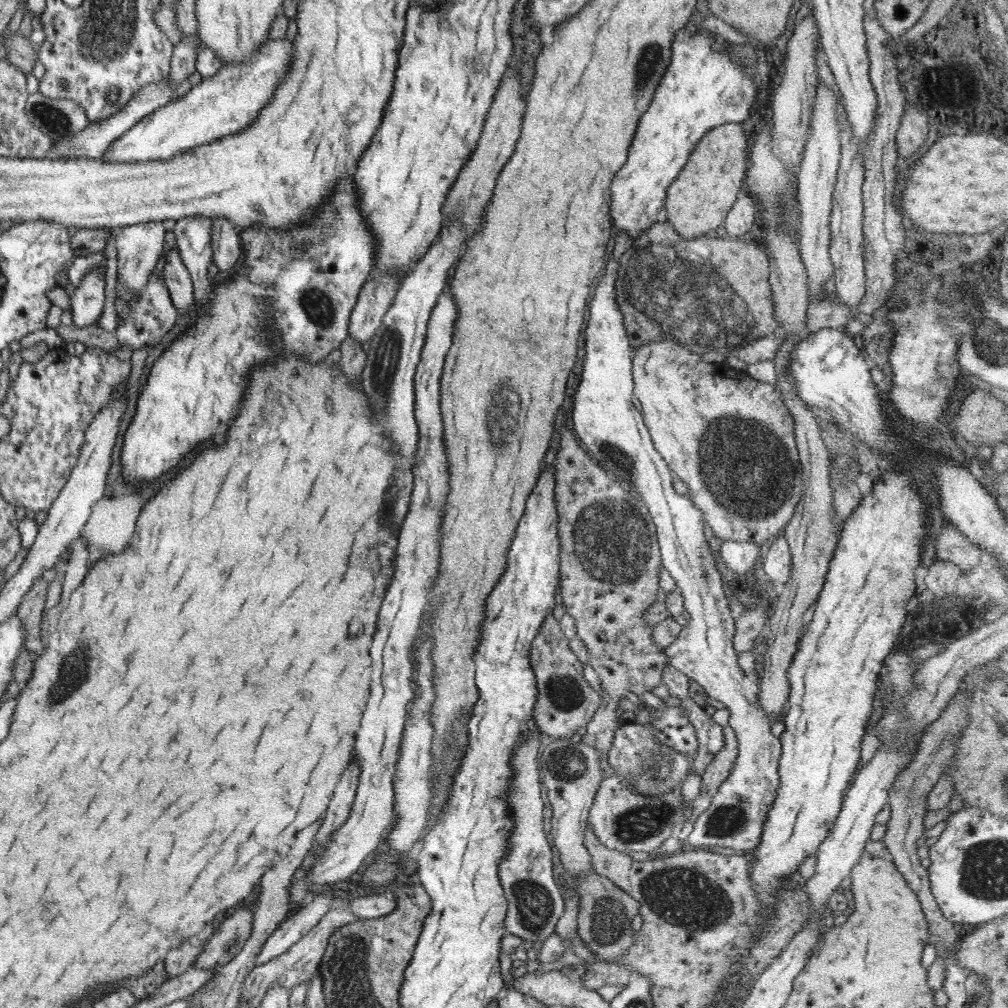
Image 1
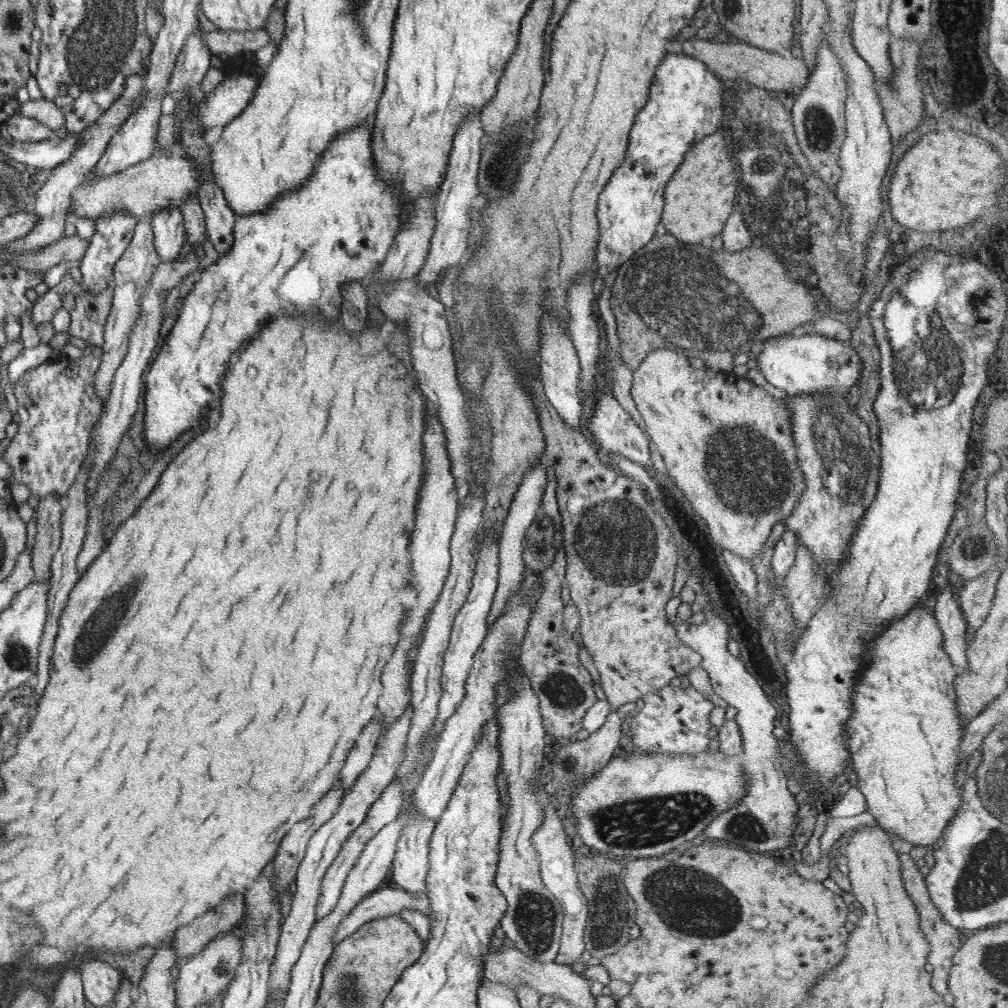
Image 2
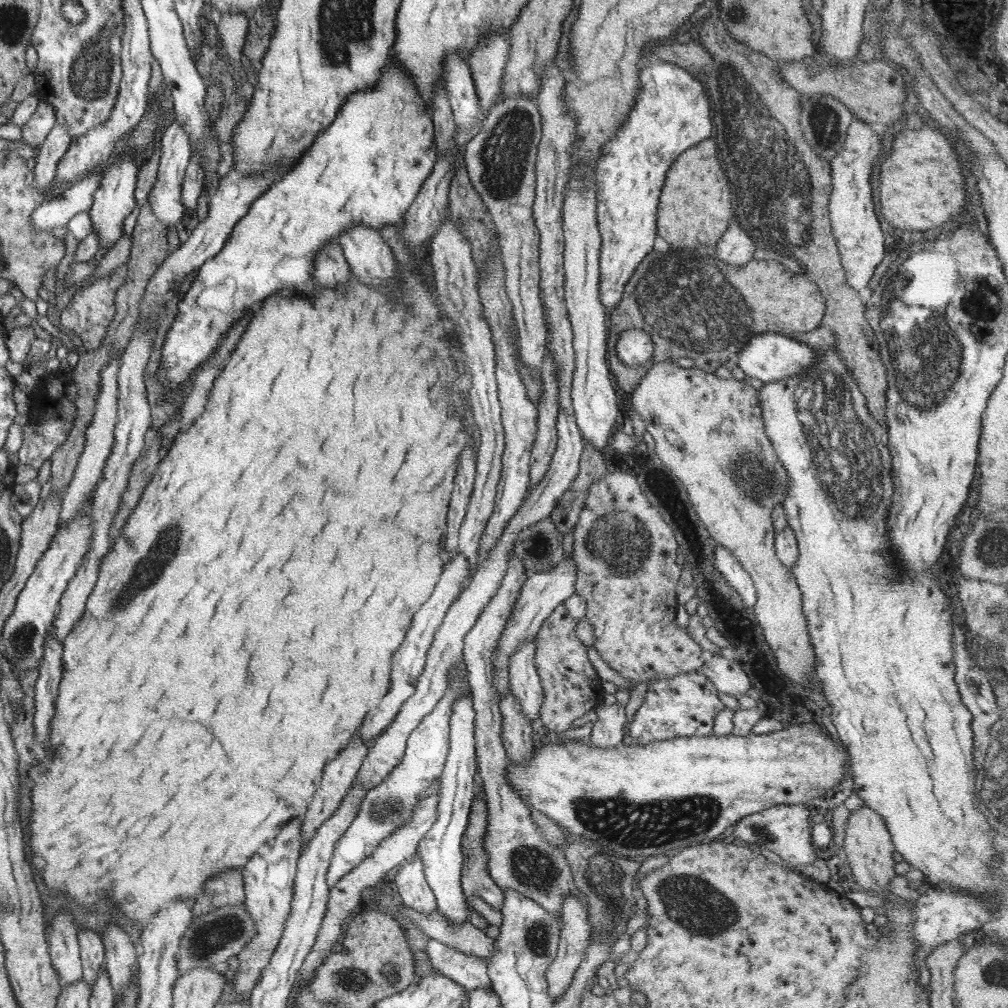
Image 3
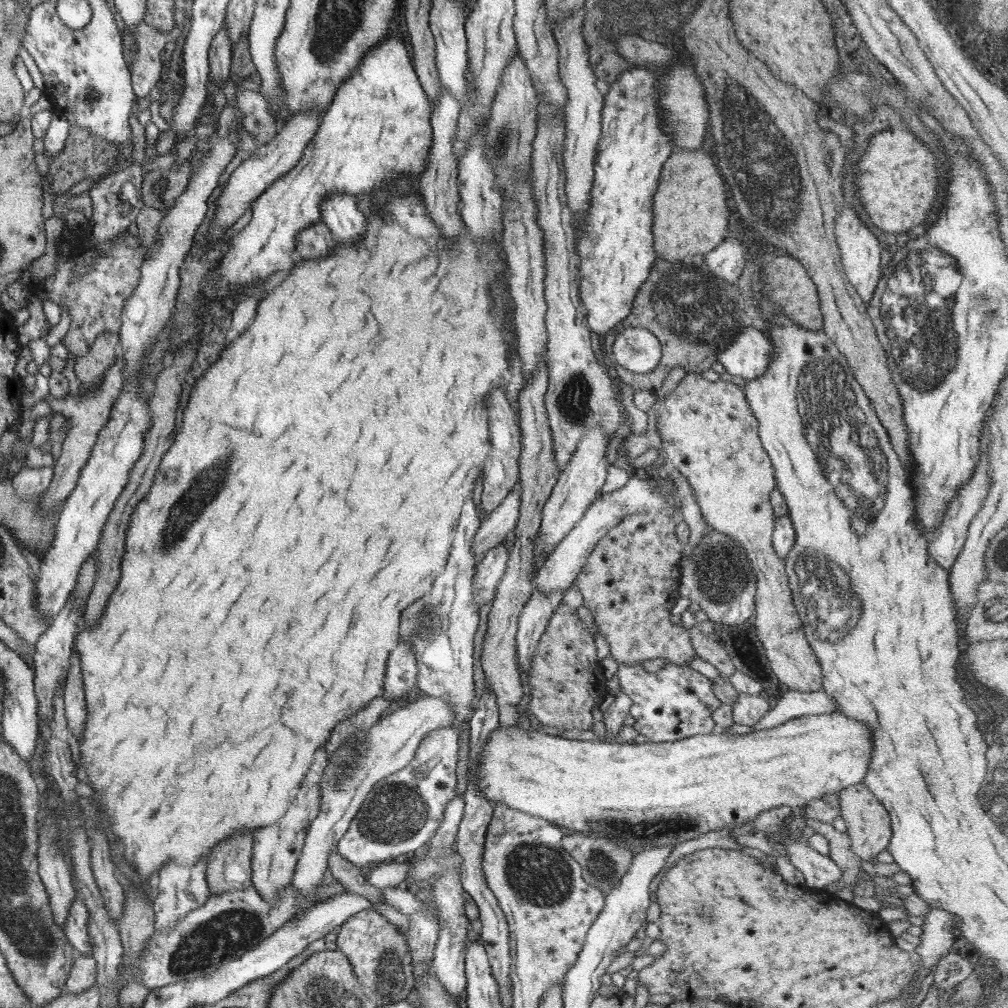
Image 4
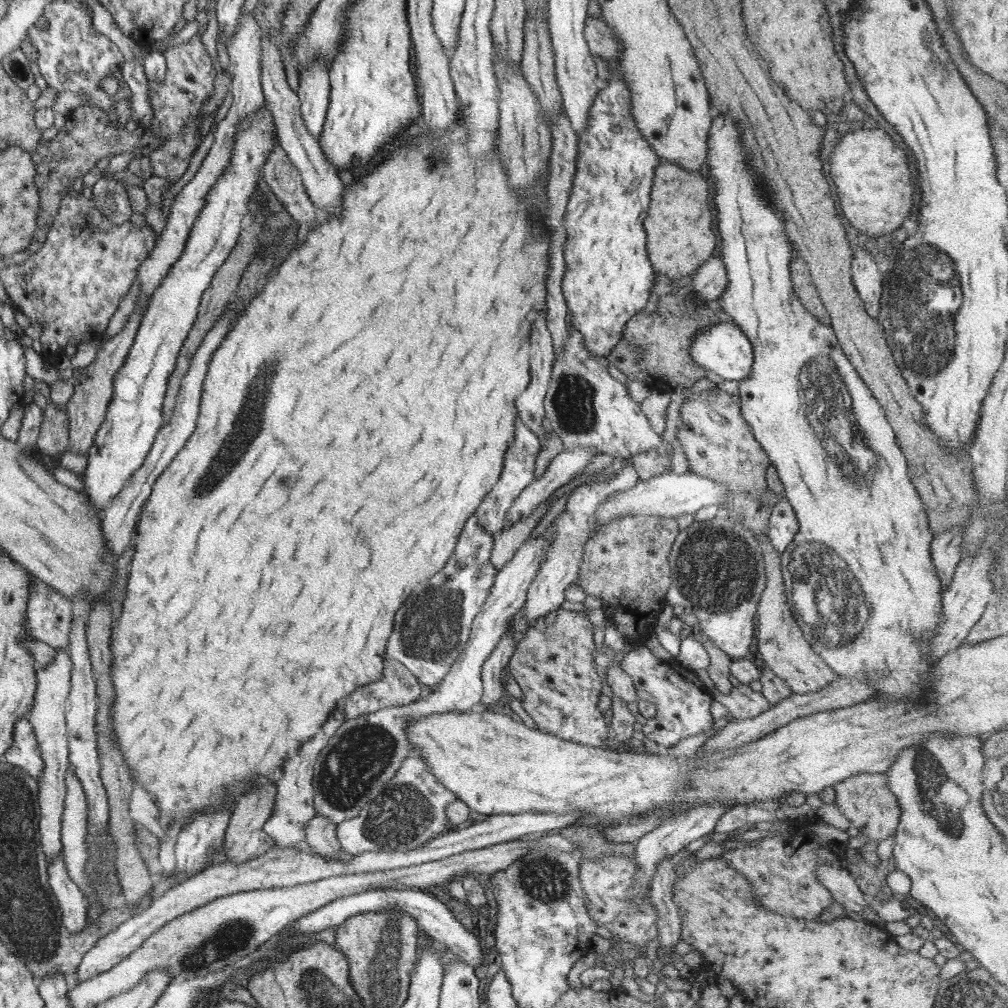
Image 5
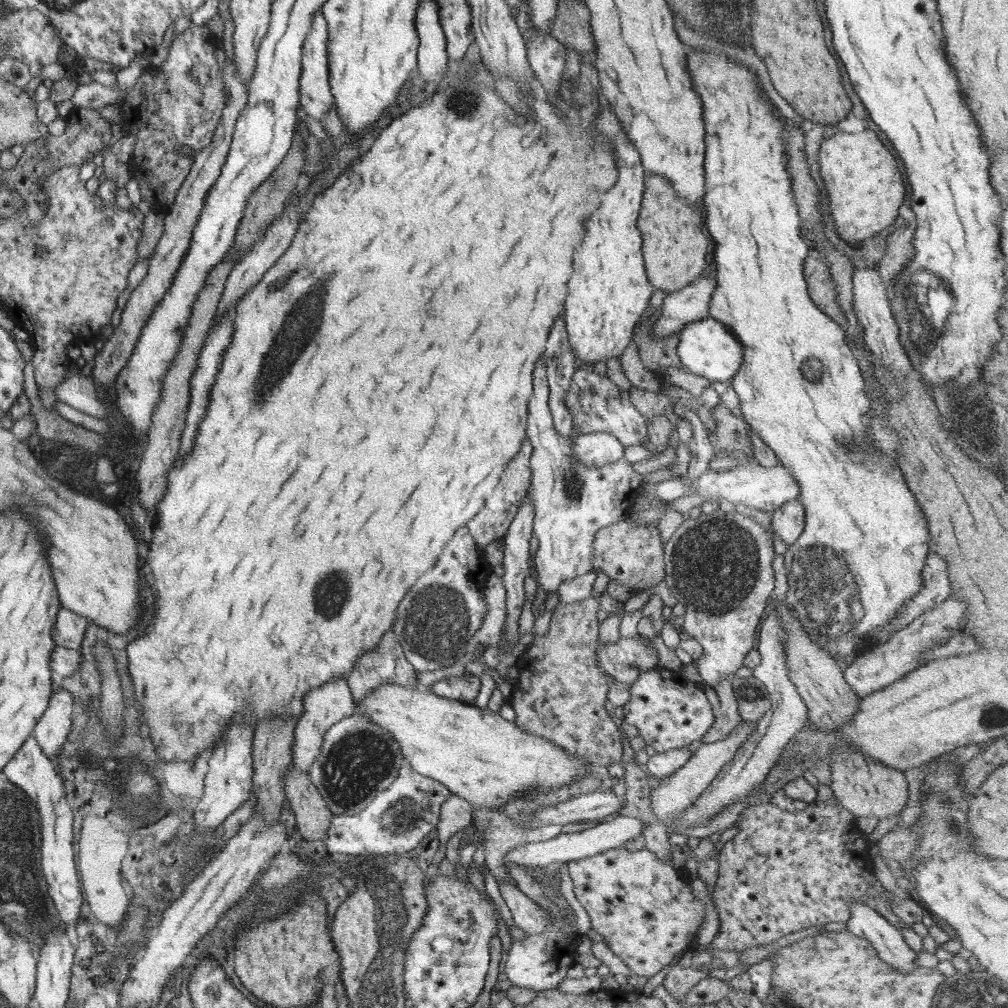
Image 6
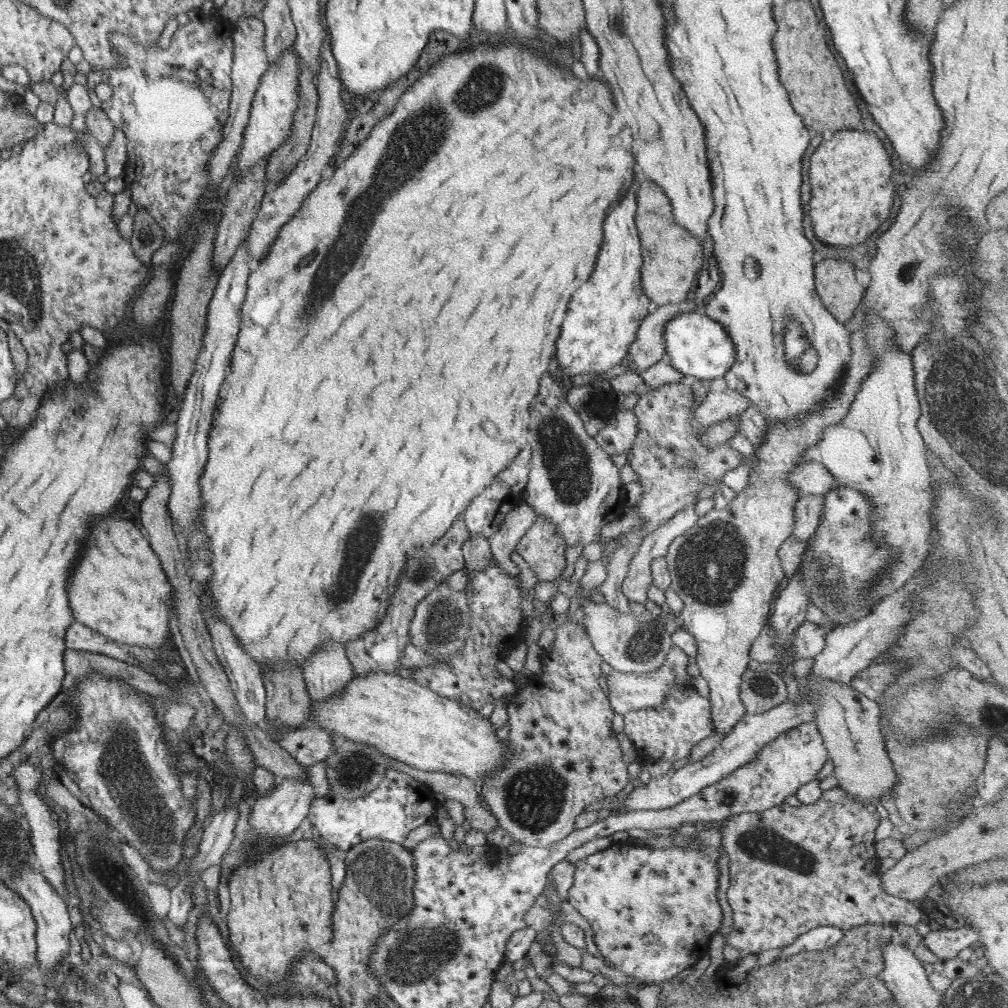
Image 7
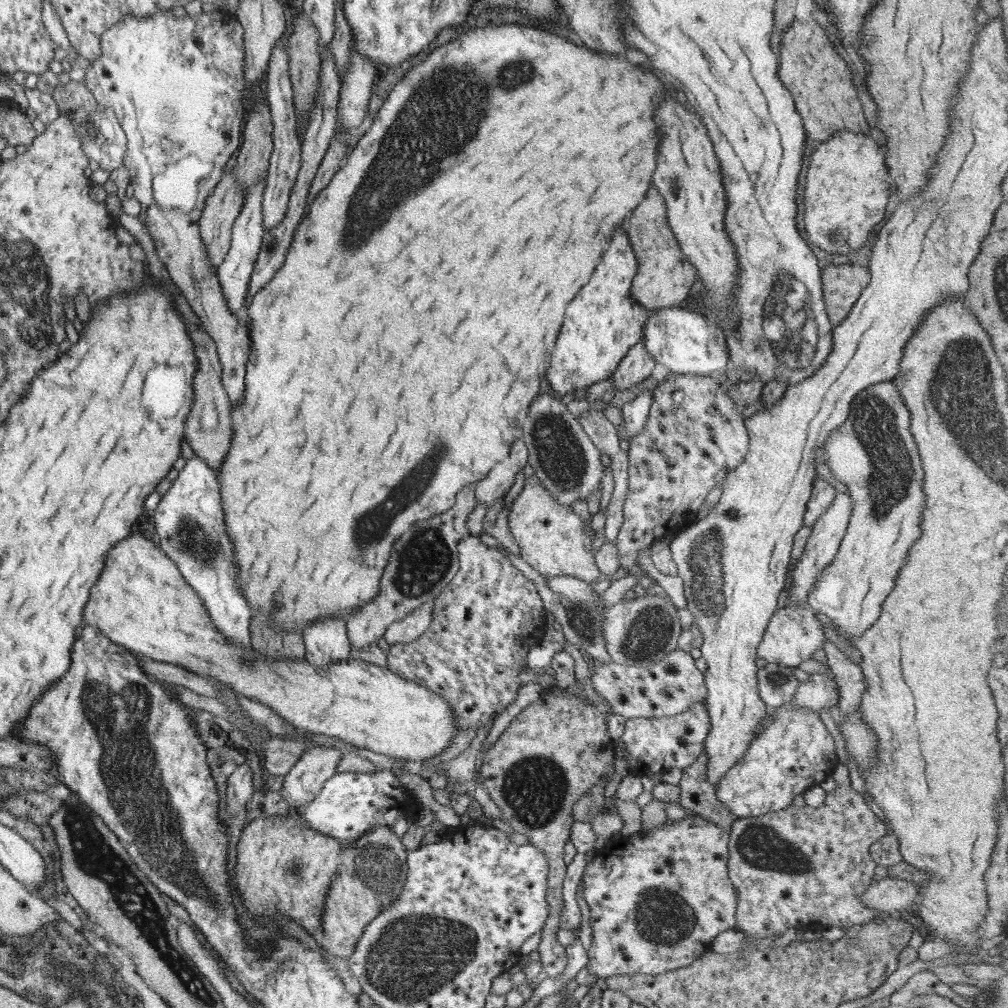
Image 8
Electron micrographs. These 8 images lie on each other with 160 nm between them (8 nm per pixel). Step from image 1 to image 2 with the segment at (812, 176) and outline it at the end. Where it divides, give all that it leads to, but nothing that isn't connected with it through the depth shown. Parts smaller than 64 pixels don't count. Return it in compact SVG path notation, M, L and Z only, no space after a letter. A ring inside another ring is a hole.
M824 38L817 49L814 68L810 71L808 81L794 98L790 108L792 130L798 147L804 154L812 174L832 193L835 191L836 182L840 179L841 169L838 163L838 154L845 138L845 79L839 62L841 61L835 57L831 46L828 46L828 42Z

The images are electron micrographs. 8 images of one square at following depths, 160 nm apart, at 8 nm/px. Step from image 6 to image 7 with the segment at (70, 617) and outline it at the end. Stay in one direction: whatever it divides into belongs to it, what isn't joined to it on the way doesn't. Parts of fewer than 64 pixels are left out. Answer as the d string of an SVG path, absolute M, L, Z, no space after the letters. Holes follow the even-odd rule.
M73 622L64 636L66 648L78 651L91 651L92 653L103 653L120 661L127 661L135 665L136 662L129 657L125 647L112 643L101 633L87 628L80 622Z

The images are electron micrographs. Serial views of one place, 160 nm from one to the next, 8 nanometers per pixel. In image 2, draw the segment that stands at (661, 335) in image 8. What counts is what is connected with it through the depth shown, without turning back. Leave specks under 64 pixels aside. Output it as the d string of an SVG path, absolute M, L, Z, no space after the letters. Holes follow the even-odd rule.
M811 334L793 337L779 336L762 342L752 362L761 372L768 385L783 390L787 395L813 395L815 392L840 392L848 394L849 388L859 384L859 373L863 364L849 342Z

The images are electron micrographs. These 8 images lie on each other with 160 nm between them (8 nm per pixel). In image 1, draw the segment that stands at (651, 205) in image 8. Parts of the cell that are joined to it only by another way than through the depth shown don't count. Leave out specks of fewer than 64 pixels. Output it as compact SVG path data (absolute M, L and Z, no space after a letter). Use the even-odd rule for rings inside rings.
M739 123L721 124L705 133L690 152L687 162L667 188L667 222L681 237L691 240L713 233L731 208L744 182L747 166L746 130Z

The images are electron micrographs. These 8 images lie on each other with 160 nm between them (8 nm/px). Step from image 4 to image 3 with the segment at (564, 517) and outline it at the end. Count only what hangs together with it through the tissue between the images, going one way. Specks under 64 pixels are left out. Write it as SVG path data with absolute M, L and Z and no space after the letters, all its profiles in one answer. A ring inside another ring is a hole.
M579 166L579 176L577 174L571 174L569 176L566 188L564 189L563 202L561 207L561 226L562 226L562 237L564 238L564 249L562 252L562 268L564 269L564 305L566 308L566 313L568 316L568 321L570 322L570 329L572 332L572 349L574 350L574 371L572 374L572 387L570 388L570 401L572 402L572 409L574 410L574 419L576 420L576 425L578 426L578 431L581 433L583 445L585 443L592 444L593 447L600 450L602 454L602 448L609 438L611 437L611 432L615 428L615 425L622 424L622 414L621 410L618 409L615 399L617 397L617 390L612 387L612 381L610 380L609 367L606 358L606 333L605 333L605 311L604 306L599 302L598 295L598 256L599 256L599 247L600 247L600 234L598 233L598 228L596 225L596 200L595 200L595 185L593 178L588 178L582 172L582 168Z

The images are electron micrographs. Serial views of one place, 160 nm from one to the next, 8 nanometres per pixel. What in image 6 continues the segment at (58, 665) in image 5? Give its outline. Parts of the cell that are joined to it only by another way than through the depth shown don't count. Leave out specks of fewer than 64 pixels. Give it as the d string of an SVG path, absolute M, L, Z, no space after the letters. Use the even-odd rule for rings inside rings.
M53 686L46 709L30 732L43 756L54 764L54 769L59 777L59 765L56 760L58 760L61 747L65 745L67 735L71 730L72 710L71 693L66 688Z

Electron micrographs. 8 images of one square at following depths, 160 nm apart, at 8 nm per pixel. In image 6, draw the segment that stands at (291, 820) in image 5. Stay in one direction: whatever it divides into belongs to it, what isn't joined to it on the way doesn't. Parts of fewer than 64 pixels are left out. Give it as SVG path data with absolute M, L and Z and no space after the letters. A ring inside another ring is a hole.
M342 676L334 677L313 690L306 692L303 699L304 711L297 718L293 729L293 751L290 764L302 772L308 772L310 765L317 758L319 748L323 743L325 731L338 720L344 719L355 711L349 687Z

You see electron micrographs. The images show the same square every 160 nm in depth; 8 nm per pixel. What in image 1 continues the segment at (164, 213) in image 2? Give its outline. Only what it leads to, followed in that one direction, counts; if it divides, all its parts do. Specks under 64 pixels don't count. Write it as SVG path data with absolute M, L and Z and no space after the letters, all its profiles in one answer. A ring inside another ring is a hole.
M170 249L165 255L162 275L168 287L173 306L177 314L187 316L187 308L193 303L192 282L187 269L183 267L178 250Z

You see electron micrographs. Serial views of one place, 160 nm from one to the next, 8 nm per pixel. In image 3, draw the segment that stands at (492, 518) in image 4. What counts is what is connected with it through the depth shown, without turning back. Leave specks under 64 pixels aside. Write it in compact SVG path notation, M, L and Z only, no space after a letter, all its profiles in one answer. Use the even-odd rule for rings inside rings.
M456 553L449 560L443 560L442 571L434 589L426 602L413 614L401 644L393 652L390 665L388 666L390 668L390 681L387 692L381 697L375 708L367 712L357 730L362 740L371 740L371 738L380 734L381 730L386 728L393 720L403 702L414 693L418 676L424 669L426 652L430 647L435 629L439 627L449 606L463 590L463 586L465 586L466 576L470 568L468 568L468 562L464 558L461 553Z

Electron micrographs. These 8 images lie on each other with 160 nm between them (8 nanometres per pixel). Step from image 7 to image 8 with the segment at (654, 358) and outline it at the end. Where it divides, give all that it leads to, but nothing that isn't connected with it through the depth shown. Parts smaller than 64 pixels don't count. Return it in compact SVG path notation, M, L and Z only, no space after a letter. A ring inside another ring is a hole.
M643 340L637 341L629 348L613 371L611 377L615 392L629 388L647 378L651 375L655 363L652 356L646 351Z

